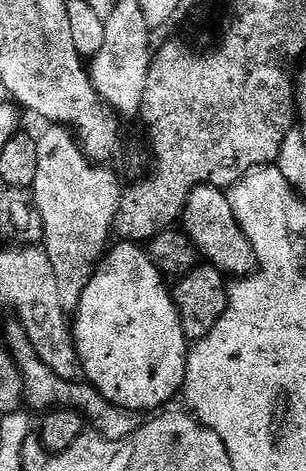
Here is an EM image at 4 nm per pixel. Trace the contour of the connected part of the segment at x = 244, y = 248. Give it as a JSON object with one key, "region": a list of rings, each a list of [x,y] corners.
{"region":[[[196,186],[183,209],[181,226],[198,247],[200,255],[224,275],[238,280],[255,273],[257,263],[253,244],[249,244],[237,216],[233,216],[230,197],[220,187]]]}

